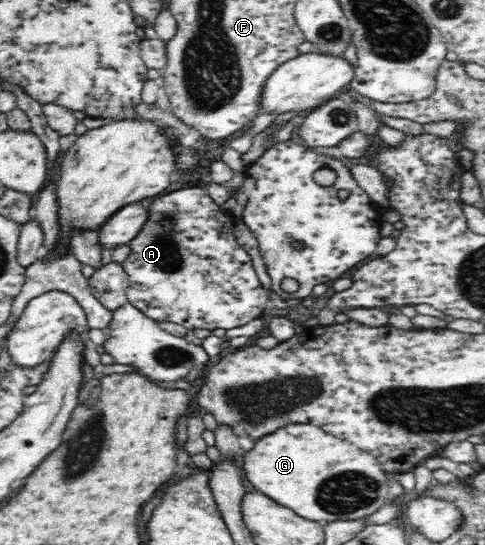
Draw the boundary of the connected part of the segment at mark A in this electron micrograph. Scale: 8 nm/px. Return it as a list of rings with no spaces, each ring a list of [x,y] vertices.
[[[190,186],[178,190],[173,190],[167,194],[158,195],[149,199],[148,203],[148,219],[136,237],[129,241],[127,245],[130,247],[131,253],[127,259],[121,263],[122,268],[128,274],[129,285],[127,289],[127,301],[139,309],[146,317],[150,317],[157,322],[177,323],[186,329],[234,329],[240,325],[250,323],[254,317],[262,316],[266,305],[270,303],[269,295],[266,290],[262,288],[258,275],[254,268],[252,268],[252,258],[250,255],[238,245],[234,235],[216,235],[216,233],[232,233],[230,231],[230,223],[226,225],[224,219],[230,221],[230,213],[226,215],[220,206],[211,198],[208,190],[199,186]]]

